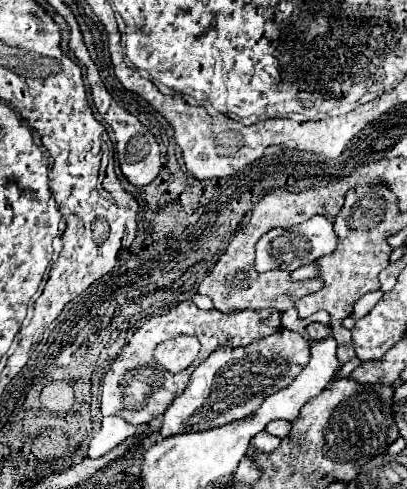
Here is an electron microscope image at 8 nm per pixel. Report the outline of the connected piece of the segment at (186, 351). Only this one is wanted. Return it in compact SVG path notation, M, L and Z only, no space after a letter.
M175 336L175 340L165 340L155 348L155 360L167 368L167 372L175 374L193 364L199 354L199 340L195 336Z

